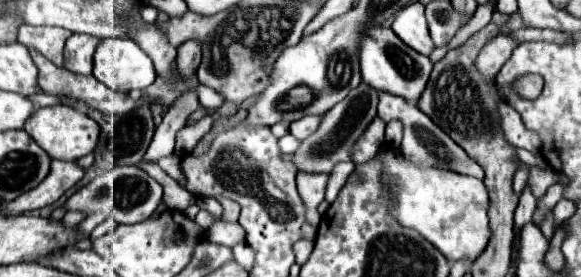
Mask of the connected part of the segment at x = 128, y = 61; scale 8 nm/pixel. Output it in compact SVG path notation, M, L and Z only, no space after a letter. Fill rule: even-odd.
M106 38L100 40L96 46L96 54L94 54L94 76L96 80L100 80L102 84L106 84L110 90L118 90L118 92L130 92L130 90L144 90L148 88L154 78L154 64L150 60L150 56L130 38Z

